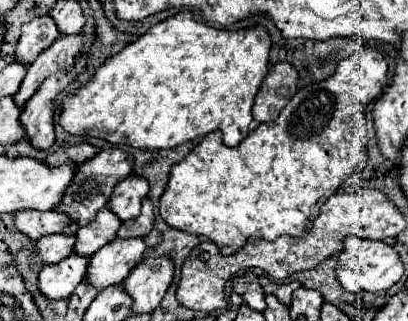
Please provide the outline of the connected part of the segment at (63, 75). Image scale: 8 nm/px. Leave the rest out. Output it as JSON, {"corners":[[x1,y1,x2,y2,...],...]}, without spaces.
{"corners":[[80,54,72,68,64,68,52,76,48,76,36,94,26,102,20,122,26,128,26,136,36,148,50,148,54,144,54,100,58,94,66,92,68,84,78,80,78,74,84,72,88,62,88,54]]}

